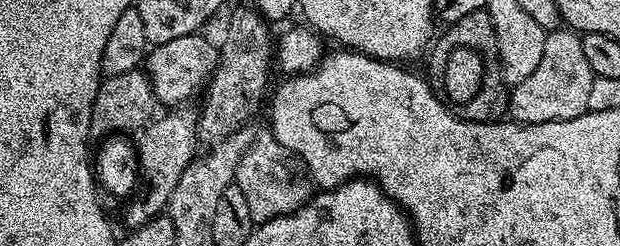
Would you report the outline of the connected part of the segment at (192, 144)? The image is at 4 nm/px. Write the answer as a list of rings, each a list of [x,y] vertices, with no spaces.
[[[189,108],[170,109],[162,118],[154,117],[140,131],[141,139],[135,142],[140,178],[136,190],[124,203],[126,227],[136,228],[158,217],[168,207],[171,192],[175,192],[175,184],[179,184],[179,176],[183,176],[193,159],[198,157],[199,114],[196,109],[185,109]]]

